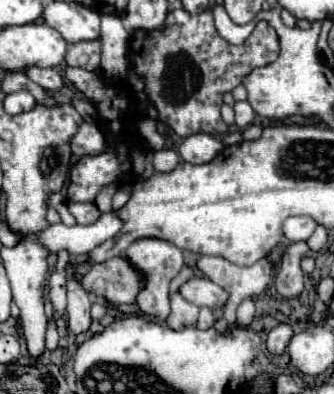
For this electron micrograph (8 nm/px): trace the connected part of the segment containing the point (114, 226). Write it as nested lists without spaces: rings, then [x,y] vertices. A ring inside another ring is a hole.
[[[106,185],[96,195],[95,203],[102,211],[102,217],[94,225],[74,225],[74,227],[66,227],[64,223],[50,225],[46,231],[40,233],[42,245],[46,245],[52,253],[66,249],[72,255],[86,255],[96,245],[114,237],[122,227],[122,221],[112,211],[112,197],[117,189],[116,185]]]

